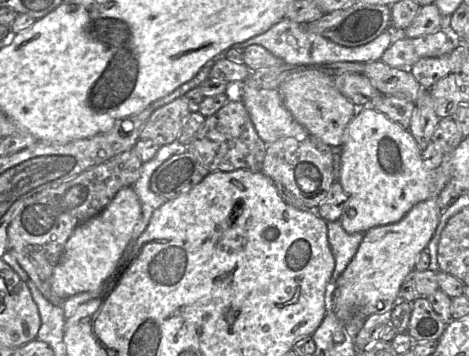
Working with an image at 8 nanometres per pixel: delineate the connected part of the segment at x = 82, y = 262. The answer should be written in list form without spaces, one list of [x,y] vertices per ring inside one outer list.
[[[132,187],[119,190],[96,216],[80,224],[67,240],[51,278],[52,291],[61,299],[81,292],[99,290],[114,274],[142,215],[139,198]]]

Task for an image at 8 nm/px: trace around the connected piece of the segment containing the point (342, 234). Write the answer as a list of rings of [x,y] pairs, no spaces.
[[[340,221],[326,222],[327,236],[335,267],[330,281],[337,281],[355,256],[366,232],[347,233]]]

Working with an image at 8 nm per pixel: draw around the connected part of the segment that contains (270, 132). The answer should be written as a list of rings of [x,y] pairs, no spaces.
[[[243,87],[239,99],[244,104],[260,139],[268,144],[279,139],[309,135],[285,108],[278,89]]]

